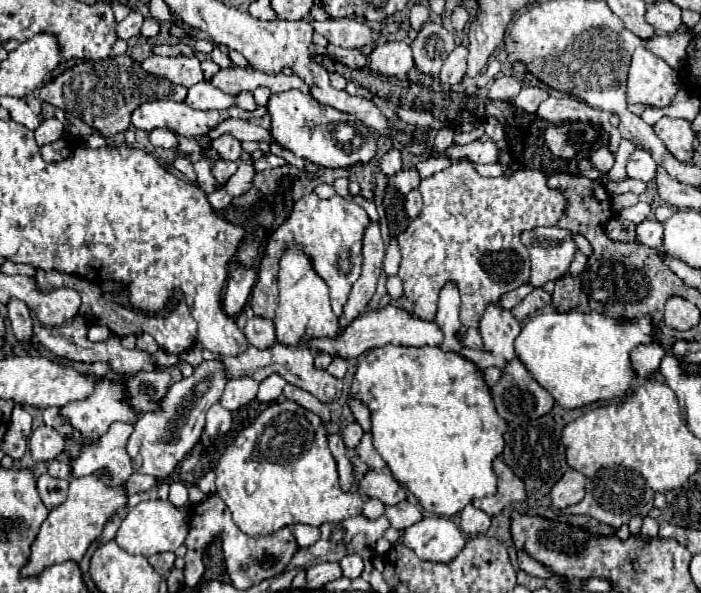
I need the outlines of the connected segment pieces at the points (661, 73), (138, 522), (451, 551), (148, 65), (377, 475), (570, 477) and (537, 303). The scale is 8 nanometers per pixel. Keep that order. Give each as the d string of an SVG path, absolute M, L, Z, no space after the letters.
M636 47L628 71L628 103L670 107L678 91L678 71L644 47Z
M156 499L156 501L142 501L136 507L132 507L122 519L122 525L114 541L130 555L150 557L162 551L176 551L184 543L186 533L188 533L188 515L180 513L172 503Z
M432 515L406 527L402 543L424 561L446 563L462 551L466 539L450 519Z
M152 55L152 57L142 61L142 67L152 75L166 77L172 83L178 83L182 87L192 87L192 85L204 81L200 61L196 57L184 57L184 55L160 57L160 55Z
M366 471L360 479L360 487L368 497L374 497L384 505L396 505L406 499L400 483L384 471Z
M568 469L550 489L550 499L552 507L556 509L566 509L570 505L576 505L584 497L584 477L582 473Z
M536 289L532 291L526 299L522 299L516 307L512 307L512 313L518 321L522 321L526 315L534 313L536 309L542 309L546 305L552 305L552 297L544 291L544 289Z

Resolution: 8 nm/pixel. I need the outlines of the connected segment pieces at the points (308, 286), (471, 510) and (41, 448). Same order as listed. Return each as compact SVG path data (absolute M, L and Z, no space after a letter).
M290 247L282 255L278 287L280 287L280 301L276 307L274 325L276 325L276 337L282 345L296 347L310 339L334 337L338 333L338 317L332 313L330 307L328 285L314 273L308 257L298 247Z
M466 505L462 511L460 511L460 529L474 537L474 535L480 535L480 533L486 533L490 527L490 517L476 509L474 505Z
M40 425L36 431L32 431L28 449L34 461L50 461L64 453L64 437L56 429Z

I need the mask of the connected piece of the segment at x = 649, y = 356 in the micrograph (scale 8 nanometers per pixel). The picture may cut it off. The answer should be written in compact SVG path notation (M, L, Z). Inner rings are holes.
M652 341L648 345L636 345L630 351L630 363L632 363L632 371L638 377L656 377L658 369L660 369L660 361L666 357L666 349L658 343Z

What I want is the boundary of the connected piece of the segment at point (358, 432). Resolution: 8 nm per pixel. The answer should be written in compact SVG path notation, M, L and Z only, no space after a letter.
M354 421L354 423L350 423L344 431L342 431L342 439L344 439L344 445L346 445L346 449L354 449L358 443L360 443L360 437L362 437L362 427Z

